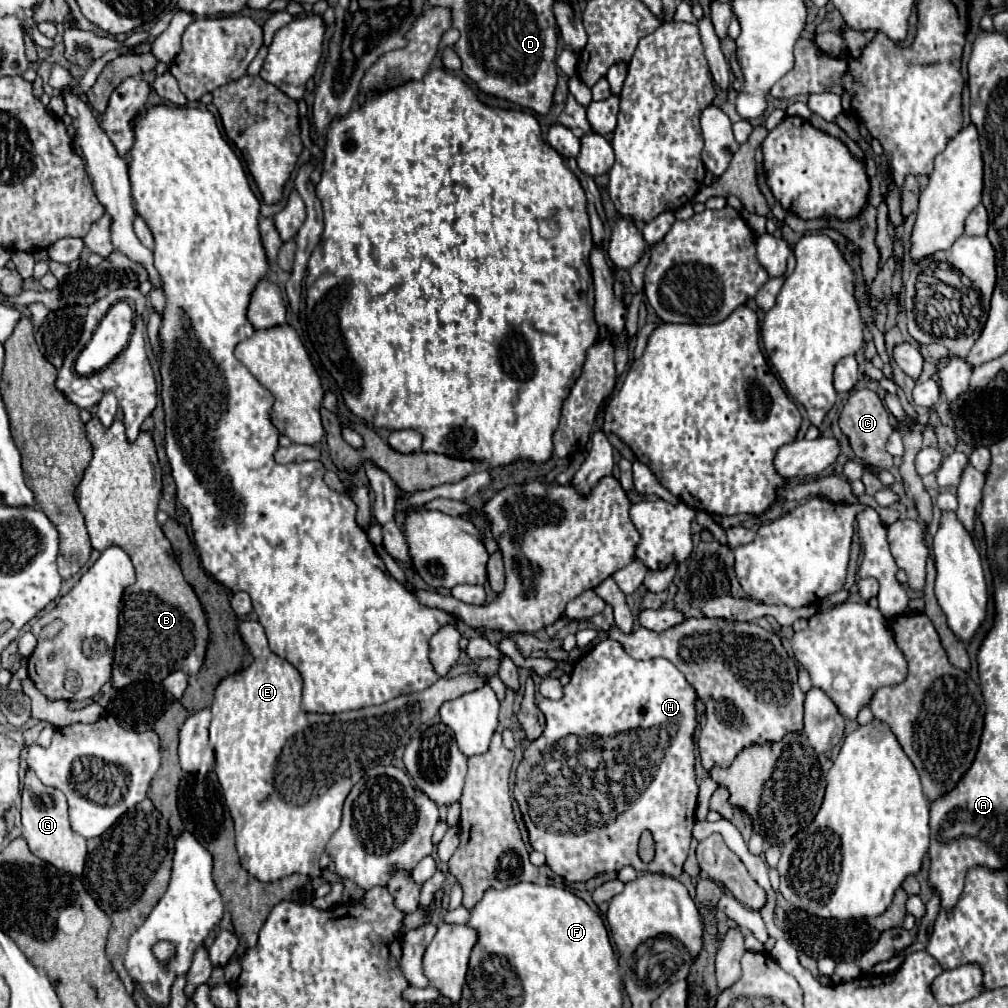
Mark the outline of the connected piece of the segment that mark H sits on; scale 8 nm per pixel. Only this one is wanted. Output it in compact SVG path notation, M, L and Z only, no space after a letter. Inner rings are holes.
M601 639L595 643L595 647L583 655L571 671L571 681L565 685L565 695L559 701L551 701L551 699L543 699L539 703L539 709L545 713L547 717L547 727L541 733L539 739L531 741L523 753L523 759L517 767L515 773L515 801L519 805L519 811L523 815L527 833L529 833L529 843L535 851L541 851L547 859L547 865L561 875L567 883L575 883L575 881L589 881L591 877L595 877L597 873L607 873L607 871L619 871L625 865L631 865L635 871L649 871L649 873L663 873L669 877L679 877L683 873L683 863L687 859L689 853L689 843L691 843L691 829L695 825L695 805L697 805L697 783L695 783L695 747L693 747L693 729L695 729L695 689L685 681L683 673L667 659L663 657L655 657L655 659L633 659L631 655L627 655L627 651L623 649L623 645L615 639ZM573 737L573 751L569 753L569 745L567 739ZM649 829L655 845L657 845L657 853L655 859L651 863L641 863L639 855L637 855L637 839L641 837L641 833Z

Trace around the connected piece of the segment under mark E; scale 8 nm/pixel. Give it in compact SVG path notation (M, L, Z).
M243 621L239 625L239 633L255 657L255 665L249 665L245 671L234 673L219 683L211 705L213 719L209 727L211 743L215 747L217 779L223 789L229 813L235 821L237 853L241 857L241 865L259 881L269 883L293 873L317 877L321 873L319 857L323 855L331 835L341 825L343 801L351 787L365 775L365 771L387 761L397 749L405 747L411 739L411 733L417 731L423 721L431 719L443 701L473 691L485 679L479 675L461 675L455 679L441 677L423 691L399 695L383 705L371 705L333 715L317 715L301 709L303 679L287 659L281 659L269 649L261 623Z

